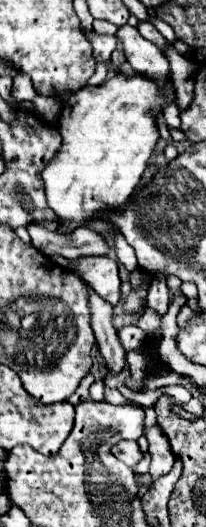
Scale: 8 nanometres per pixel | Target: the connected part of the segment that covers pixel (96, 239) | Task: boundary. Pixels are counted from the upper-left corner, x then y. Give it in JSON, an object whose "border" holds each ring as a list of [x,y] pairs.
{"border":[[[28,224],[28,234],[32,244],[46,256],[62,254],[64,258],[76,260],[82,256],[104,256],[108,252],[108,242],[86,226],[66,234],[60,230],[48,230],[40,224]]]}

